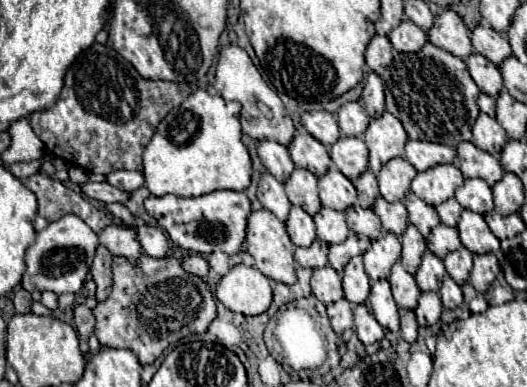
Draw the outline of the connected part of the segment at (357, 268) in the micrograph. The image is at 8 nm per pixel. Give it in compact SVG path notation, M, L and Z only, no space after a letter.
M356 255L354 259L348 261L348 265L342 273L342 289L344 289L344 297L354 305L364 303L368 299L370 283L368 283L368 275L362 267L360 255Z

